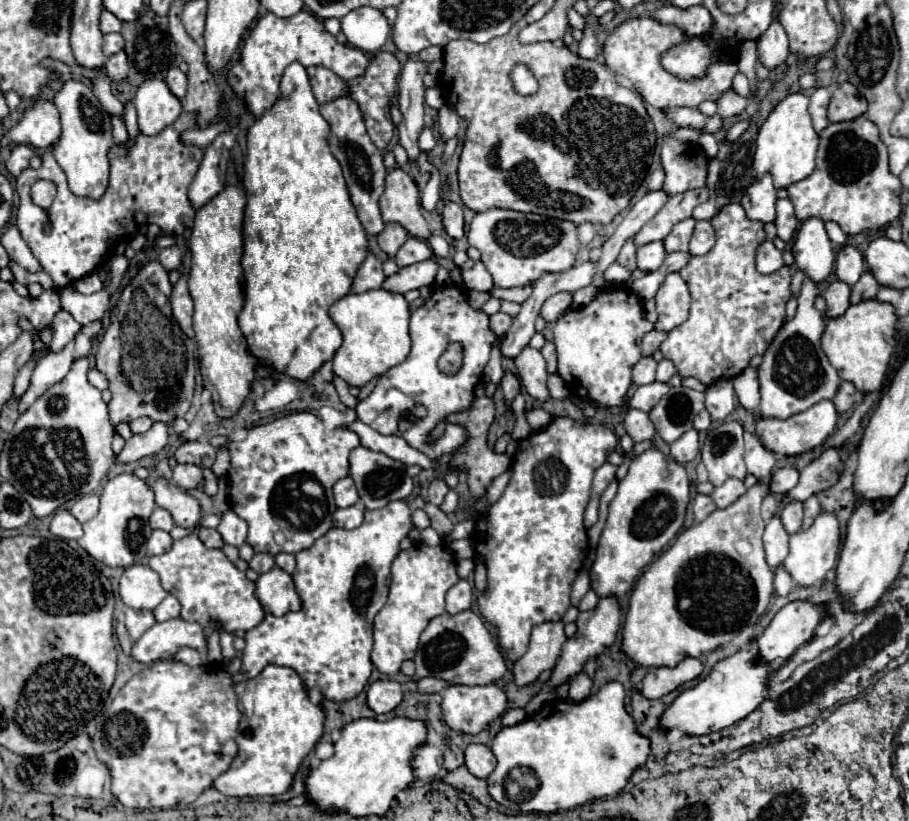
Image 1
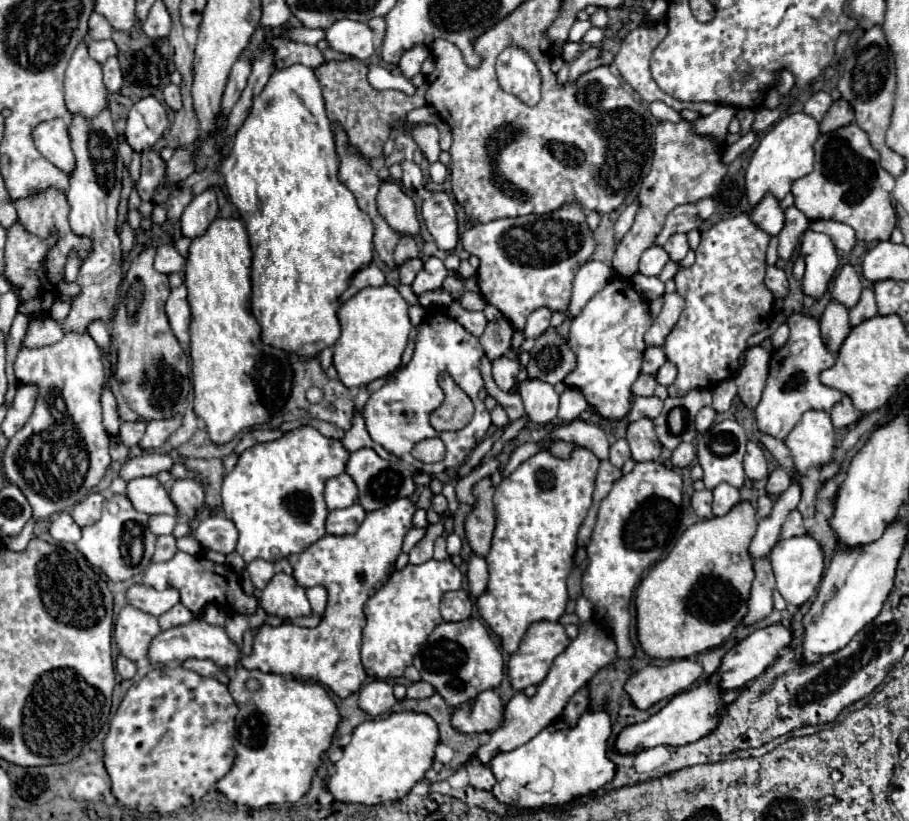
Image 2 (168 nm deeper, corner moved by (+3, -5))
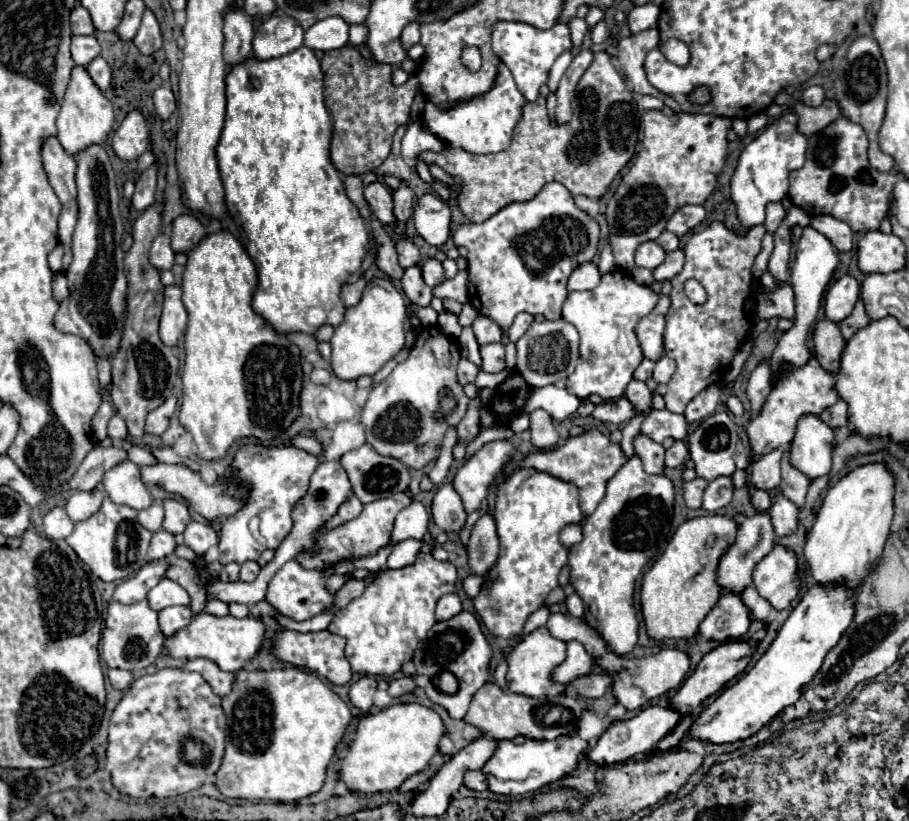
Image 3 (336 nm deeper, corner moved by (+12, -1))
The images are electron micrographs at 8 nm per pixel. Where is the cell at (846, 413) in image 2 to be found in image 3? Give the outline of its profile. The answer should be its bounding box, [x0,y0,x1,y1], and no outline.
[820,400,848,428]

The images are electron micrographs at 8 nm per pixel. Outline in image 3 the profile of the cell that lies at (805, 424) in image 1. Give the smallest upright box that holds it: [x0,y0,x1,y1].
[790,416,834,478]

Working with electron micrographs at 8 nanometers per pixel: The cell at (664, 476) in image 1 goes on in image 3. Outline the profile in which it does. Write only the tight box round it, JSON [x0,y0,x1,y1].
[568,456,674,656]

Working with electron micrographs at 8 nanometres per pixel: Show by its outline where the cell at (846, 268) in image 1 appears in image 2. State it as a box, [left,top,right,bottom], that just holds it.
[831,264,863,308]

